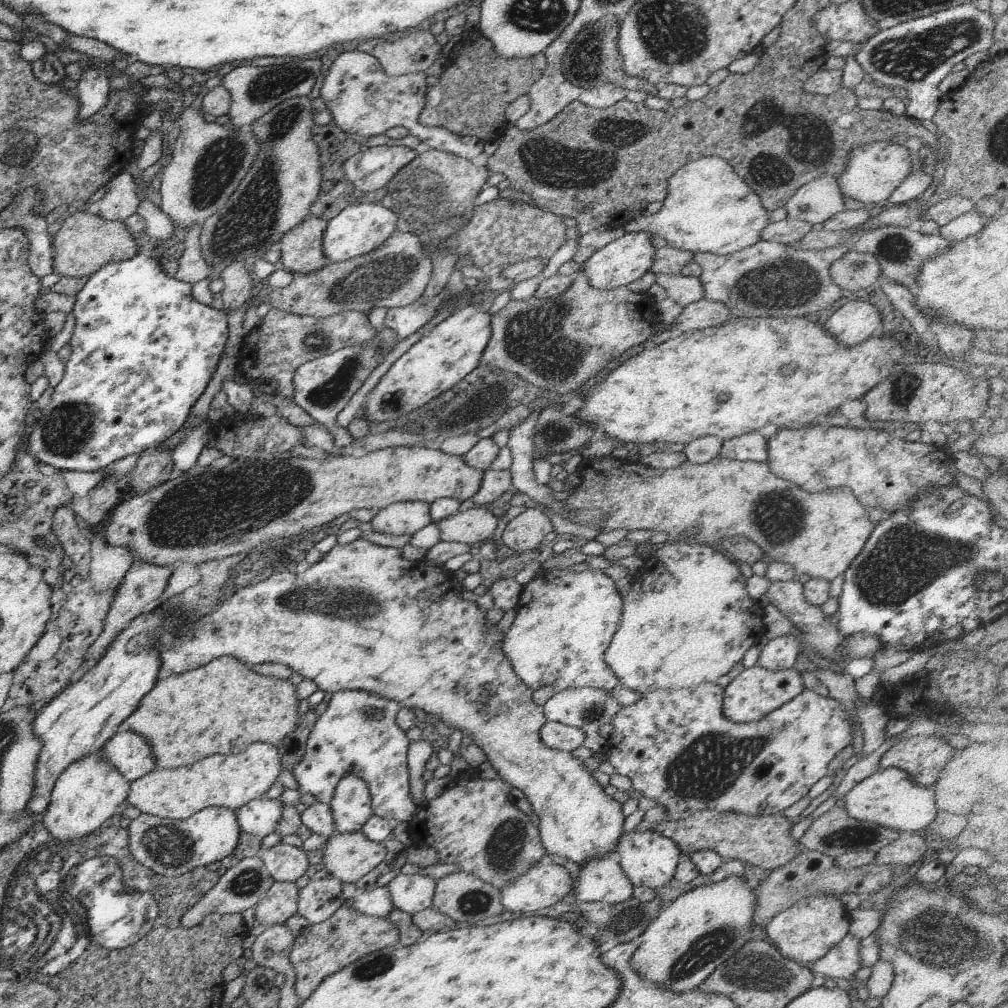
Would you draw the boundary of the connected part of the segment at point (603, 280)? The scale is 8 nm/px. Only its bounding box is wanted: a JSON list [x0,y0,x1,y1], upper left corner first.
[581,232,656,290]

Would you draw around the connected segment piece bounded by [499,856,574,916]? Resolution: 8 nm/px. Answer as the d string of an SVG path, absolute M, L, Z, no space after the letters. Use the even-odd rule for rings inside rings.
M546 856L542 862L532 866L526 874L518 876L512 884L500 888L502 906L510 912L520 912L524 916L529 916L532 912L569 900L574 890L572 882L572 876L566 867L552 862L550 856Z

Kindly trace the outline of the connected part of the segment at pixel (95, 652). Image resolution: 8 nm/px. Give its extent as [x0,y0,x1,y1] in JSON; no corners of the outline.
[83,560,171,671]

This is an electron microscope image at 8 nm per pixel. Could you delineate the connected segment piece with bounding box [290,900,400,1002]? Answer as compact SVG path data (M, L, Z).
M350 900L349 905L343 905L332 914L328 920L310 925L298 933L294 948L290 952L290 962L296 973L294 984L296 996L300 1002L310 998L322 978L332 976L339 968L346 968L358 958L368 956L373 952L384 950L400 940L400 930L394 924L392 917L379 917L360 914L354 910Z

